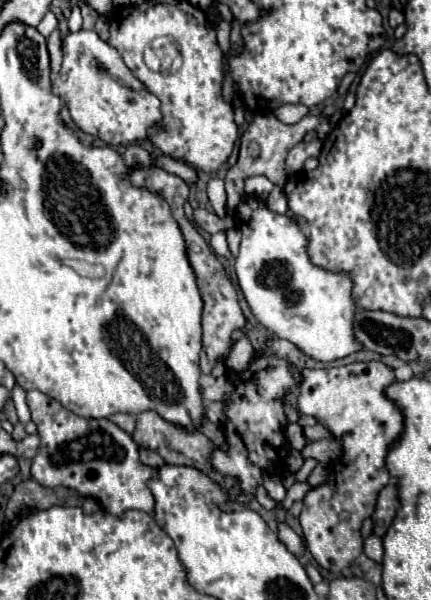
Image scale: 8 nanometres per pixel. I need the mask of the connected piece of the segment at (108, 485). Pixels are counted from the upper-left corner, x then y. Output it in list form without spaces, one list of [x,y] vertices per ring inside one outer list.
[[[30,390],[26,394],[28,408],[32,412],[32,422],[38,426],[40,448],[36,458],[32,460],[32,478],[42,486],[64,486],[72,488],[86,498],[98,498],[108,514],[122,516],[126,510],[142,510],[154,516],[154,496],[148,490],[148,482],[158,476],[158,470],[140,462],[138,446],[130,434],[118,428],[108,418],[82,418],[74,412],[68,412],[60,402],[44,396],[40,390]]]

